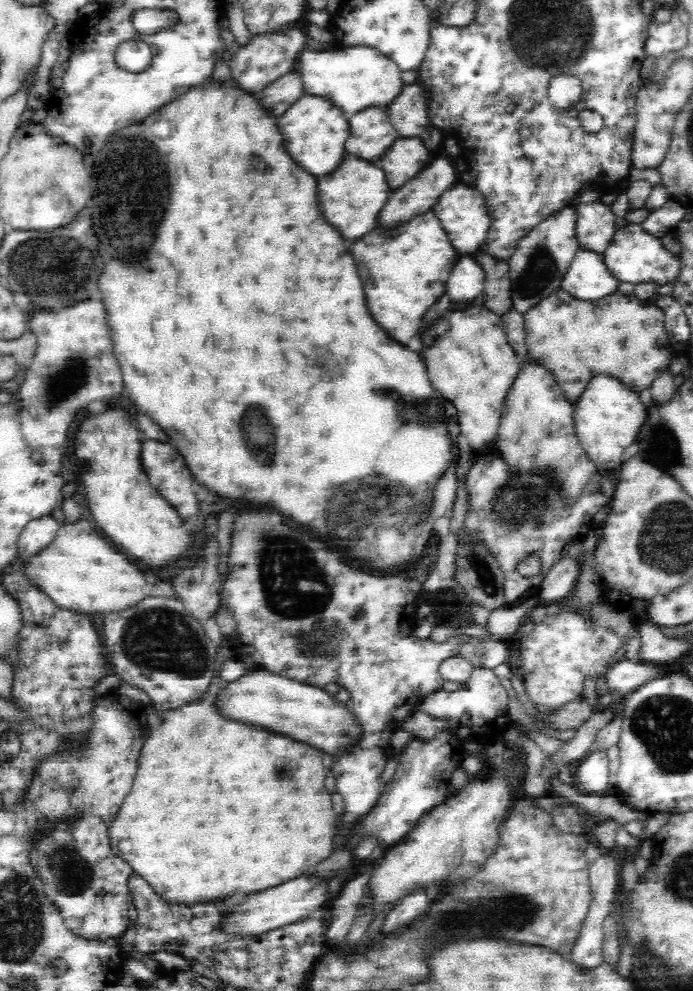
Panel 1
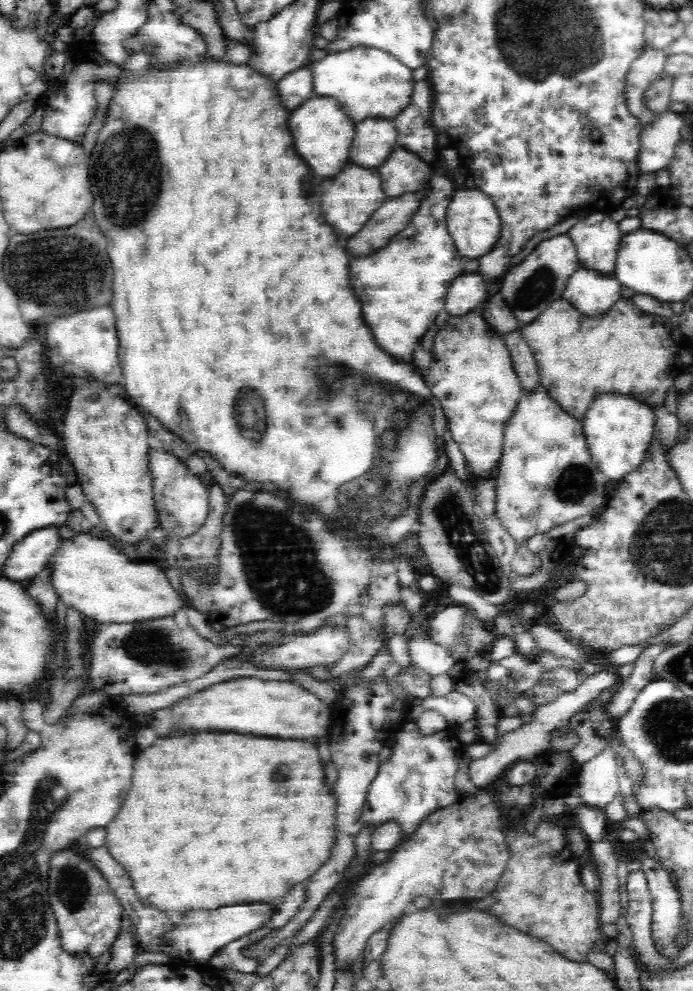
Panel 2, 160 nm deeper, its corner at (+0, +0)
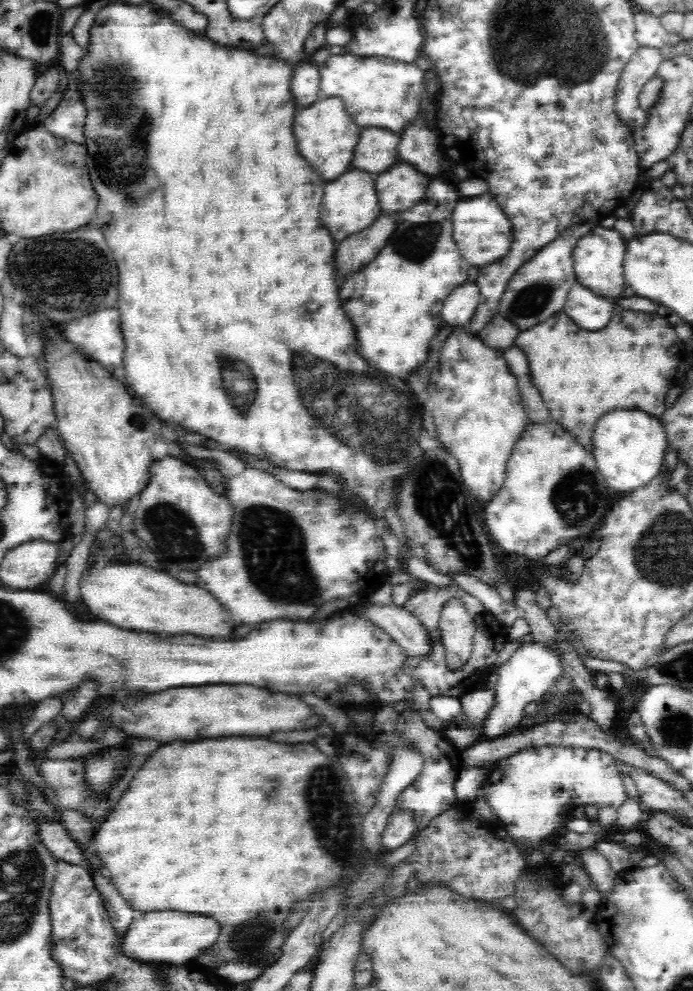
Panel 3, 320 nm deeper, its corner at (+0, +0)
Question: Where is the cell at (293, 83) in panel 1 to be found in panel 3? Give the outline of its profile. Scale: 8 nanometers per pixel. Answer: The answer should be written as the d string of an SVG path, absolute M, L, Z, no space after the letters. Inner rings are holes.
M305 61L296 66L291 76L291 91L296 100L296 110L314 104L321 97L320 71L317 64Z

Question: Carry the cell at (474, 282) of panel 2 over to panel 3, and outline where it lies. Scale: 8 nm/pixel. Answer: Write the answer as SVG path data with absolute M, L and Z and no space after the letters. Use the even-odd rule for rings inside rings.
M464 283L456 287L442 305L444 326L465 328L469 326L480 303L480 291L476 283Z

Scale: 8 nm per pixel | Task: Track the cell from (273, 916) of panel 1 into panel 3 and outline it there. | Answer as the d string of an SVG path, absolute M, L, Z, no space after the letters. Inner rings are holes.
M135 911L132 923L117 938L117 946L124 956L141 963L184 964L192 962L204 948L211 946L216 941L218 932L220 925L213 918L176 911Z

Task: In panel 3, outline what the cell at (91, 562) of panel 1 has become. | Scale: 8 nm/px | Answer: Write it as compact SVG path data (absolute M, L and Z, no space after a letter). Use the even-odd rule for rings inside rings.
M108 564L102 568L102 572L94 572L88 584L82 584L82 598L90 612L105 622L113 624L118 628L149 633L166 633L169 635L194 635L212 639L213 641L233 640L233 632L236 630L231 614L227 608L223 608L219 600L209 594L207 590L199 586L188 586L178 582L176 578L170 578L168 572L156 572L146 566L126 566L126 564Z

